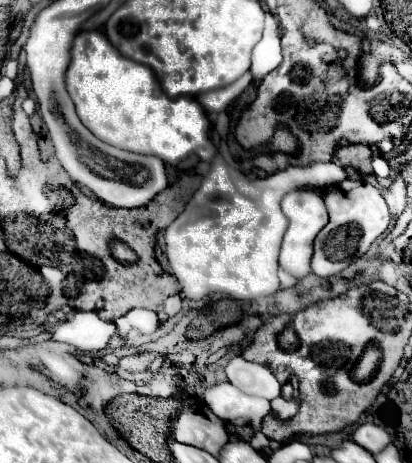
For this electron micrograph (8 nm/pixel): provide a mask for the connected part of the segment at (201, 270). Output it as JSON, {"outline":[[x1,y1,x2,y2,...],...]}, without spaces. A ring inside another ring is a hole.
{"outline":[[213,159,211,171,203,175,185,211,165,229,165,253,181,283,181,295,203,299,209,293,223,293,237,301,253,301,277,293,277,259,287,229,287,219,279,207,283,195,293,189,323,189,347,177,347,171,335,163,313,163,309,167,287,167,265,179,249,179,231,169,225,159]]}

